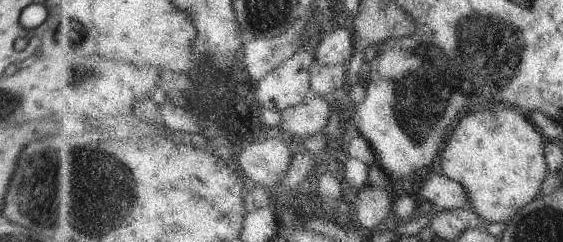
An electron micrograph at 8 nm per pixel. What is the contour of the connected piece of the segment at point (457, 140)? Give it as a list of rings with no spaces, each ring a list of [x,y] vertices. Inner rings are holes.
[[[497,106],[495,110],[477,112],[467,116],[453,130],[446,149],[441,150],[439,169],[452,179],[458,180],[467,188],[471,198],[470,208],[479,212],[487,223],[507,223],[521,208],[535,200],[541,184],[547,176],[543,158],[543,138],[539,132],[515,110],[515,107]]]

